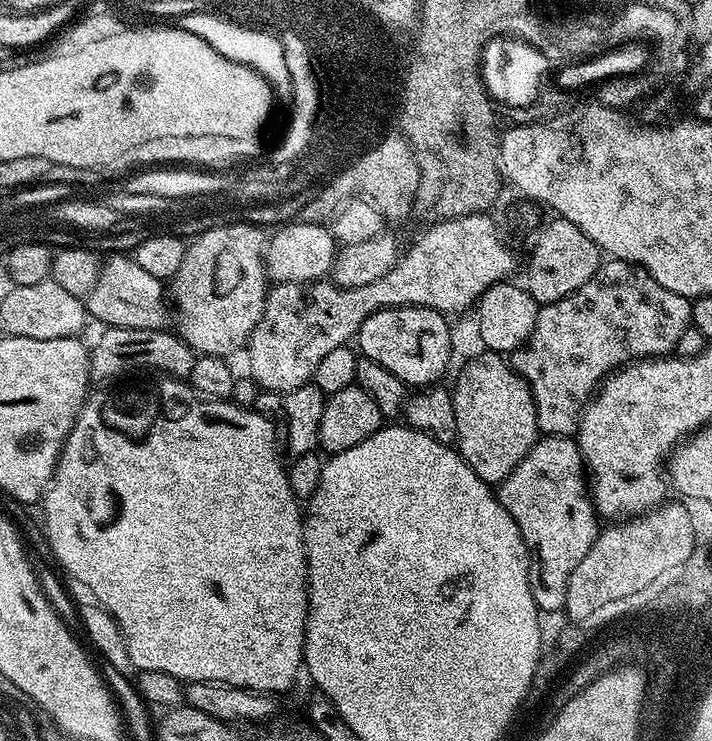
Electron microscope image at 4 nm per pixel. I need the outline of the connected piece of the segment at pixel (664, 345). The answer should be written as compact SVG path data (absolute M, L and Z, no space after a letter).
M608 258L601 263L600 269L594 274L594 278L590 278L590 282L586 282L586 286L582 286L577 292L570 294L566 298L562 298L558 302L550 302L541 307L540 313L538 314L538 322L534 322L534 330L530 334L530 338L521 348L515 348L513 352L510 353L510 363L512 367L515 368L516 373L530 386L541 433L543 433L544 436L571 437L573 433L579 429L580 415L582 415L584 409L587 408L588 401L592 399L605 377L623 368L624 365L631 364L634 360L663 358L675 353L679 336L690 327L692 327L692 300L689 299L689 297L683 296L682 294L674 294L674 290L666 290L666 286L662 286L658 283L658 281L644 268L640 267L639 264L631 264L625 260Z

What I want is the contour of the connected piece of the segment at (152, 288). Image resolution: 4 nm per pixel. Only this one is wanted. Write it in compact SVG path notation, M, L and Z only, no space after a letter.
M112 254L100 266L98 282L86 297L89 317L101 320L109 328L162 328L170 324L170 300L166 295L165 281L142 270L138 262L128 254Z

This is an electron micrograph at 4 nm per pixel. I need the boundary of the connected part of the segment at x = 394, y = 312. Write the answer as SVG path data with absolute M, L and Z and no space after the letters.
M413 304L404 308L383 308L362 322L354 340L360 356L378 362L378 366L386 366L390 374L398 374L404 385L432 386L452 360L452 332L448 329L448 320L445 313Z

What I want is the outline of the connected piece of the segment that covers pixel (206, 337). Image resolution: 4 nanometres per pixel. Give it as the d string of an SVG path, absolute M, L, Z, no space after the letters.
M233 222L233 224L217 223L216 227L208 228L206 231L199 233L195 237L193 244L189 243L184 250L182 258L182 266L178 266L178 270L172 275L170 281L170 300L174 305L174 324L178 329L178 335L191 346L195 352L201 356L222 356L225 358L231 357L231 352L236 352L247 345L248 340L252 336L254 326L258 324L258 318L264 313L264 303L268 297L268 289L270 287L270 277L268 275L268 267L264 264L264 254L268 250L269 233L258 224L241 224Z

